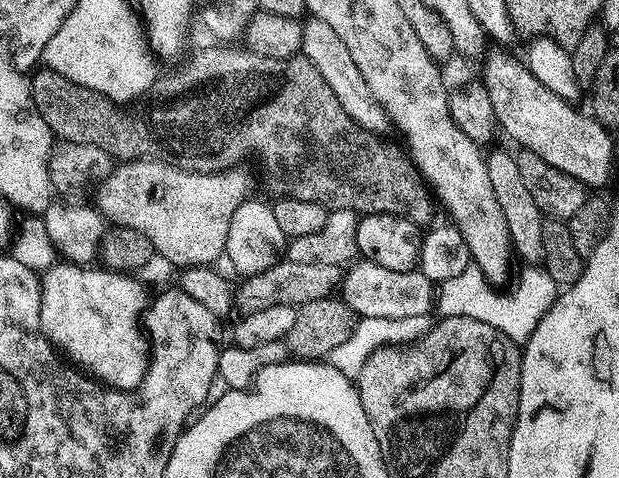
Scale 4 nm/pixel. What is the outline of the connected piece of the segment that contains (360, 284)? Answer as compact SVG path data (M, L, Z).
M360 260L349 265L343 275L342 300L360 318L398 319L431 315L434 310L434 283L419 269L390 272L390 268L382 268L382 264Z

